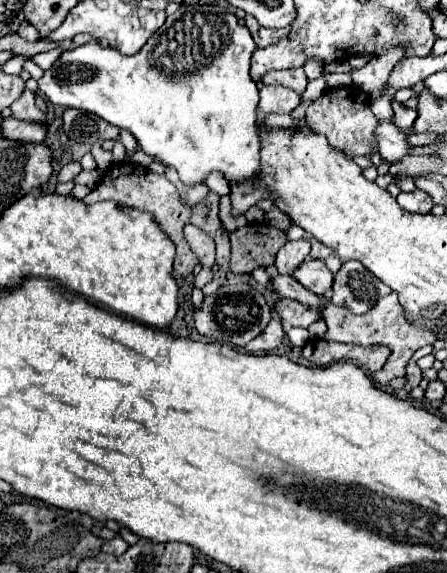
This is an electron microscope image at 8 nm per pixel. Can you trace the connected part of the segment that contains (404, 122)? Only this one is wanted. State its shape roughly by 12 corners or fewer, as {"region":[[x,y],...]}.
{"region":[[394,102],[394,124],[400,130],[410,130],[416,110]]}

